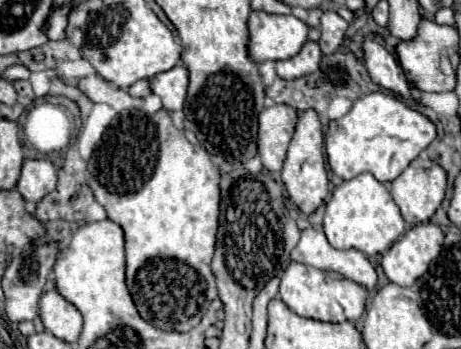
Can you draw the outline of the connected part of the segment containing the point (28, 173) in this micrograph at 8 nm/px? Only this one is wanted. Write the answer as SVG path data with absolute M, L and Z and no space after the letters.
M25 159L17 189L25 201L41 201L57 185L57 171L47 159Z

